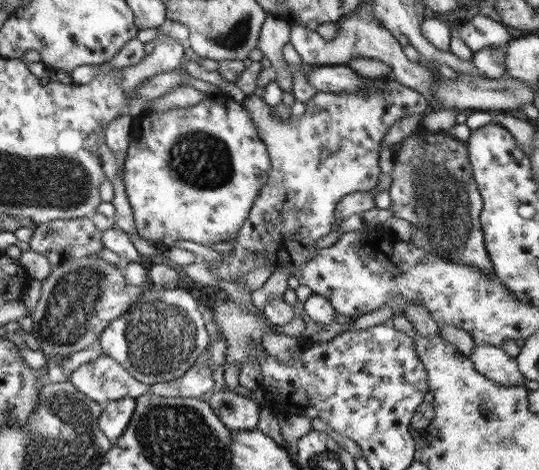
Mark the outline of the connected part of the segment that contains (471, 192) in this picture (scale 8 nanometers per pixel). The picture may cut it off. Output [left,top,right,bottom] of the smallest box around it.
[387,127,495,278]

